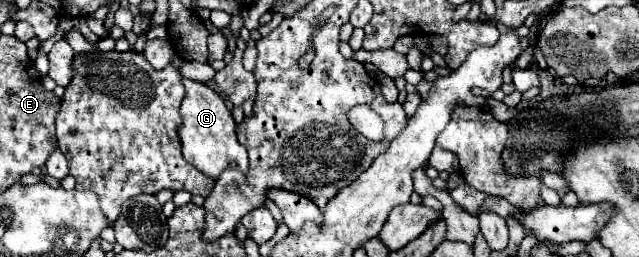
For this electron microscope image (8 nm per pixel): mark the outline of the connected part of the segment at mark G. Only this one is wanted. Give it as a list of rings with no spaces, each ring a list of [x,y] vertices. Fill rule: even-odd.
[[[182,79],[182,83],[186,89],[186,95],[180,105],[182,125],[178,129],[178,135],[180,135],[184,159],[192,163],[196,169],[200,169],[202,173],[208,173],[212,179],[216,179],[228,167],[230,161],[236,161],[242,171],[248,171],[246,149],[236,139],[236,123],[224,99],[214,89],[210,89],[208,85],[200,81]]]

